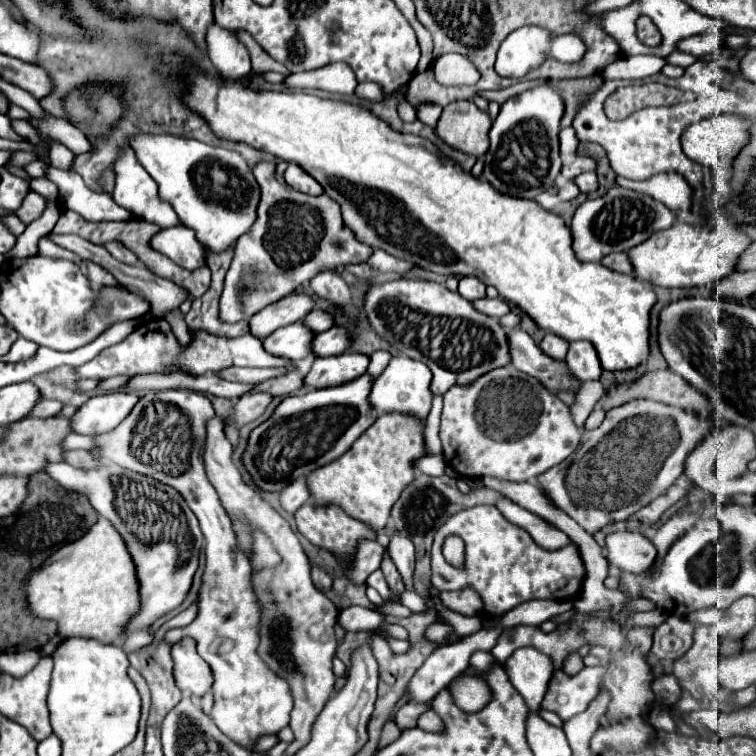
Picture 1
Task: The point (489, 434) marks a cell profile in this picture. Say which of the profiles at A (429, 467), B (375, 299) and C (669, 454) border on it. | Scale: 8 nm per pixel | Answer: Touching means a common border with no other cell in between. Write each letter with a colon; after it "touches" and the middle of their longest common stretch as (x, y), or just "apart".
A: touches (444, 459)
B: touches (476, 380)
C: touches (563, 459)

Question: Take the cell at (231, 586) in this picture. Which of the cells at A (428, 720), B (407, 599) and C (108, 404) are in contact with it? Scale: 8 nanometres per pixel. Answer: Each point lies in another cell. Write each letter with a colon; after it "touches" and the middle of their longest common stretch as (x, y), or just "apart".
A: apart
B: apart
C: touches (112, 428)

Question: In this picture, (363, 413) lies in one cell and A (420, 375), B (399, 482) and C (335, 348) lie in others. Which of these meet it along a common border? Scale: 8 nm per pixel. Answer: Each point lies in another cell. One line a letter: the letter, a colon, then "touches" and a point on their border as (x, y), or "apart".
A: touches (368, 398)
B: touches (346, 450)
C: apart

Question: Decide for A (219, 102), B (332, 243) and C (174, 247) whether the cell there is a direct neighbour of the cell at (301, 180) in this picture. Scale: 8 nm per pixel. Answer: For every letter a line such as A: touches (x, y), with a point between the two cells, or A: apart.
A: touches (308, 175)
B: touches (299, 190)
C: apart

